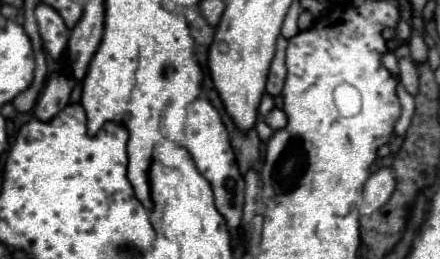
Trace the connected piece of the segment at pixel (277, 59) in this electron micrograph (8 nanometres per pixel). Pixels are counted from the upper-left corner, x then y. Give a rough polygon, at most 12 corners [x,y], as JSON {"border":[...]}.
{"border":[[278,38],[266,92],[278,96],[286,80],[286,38]]}

